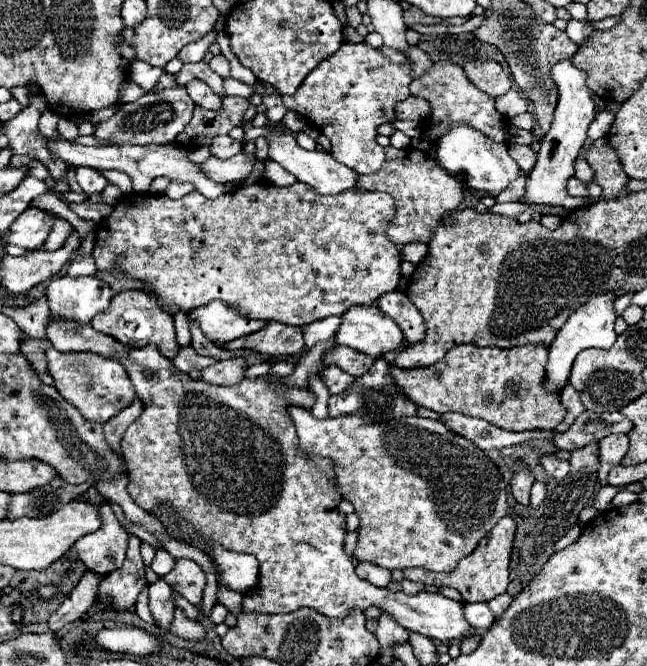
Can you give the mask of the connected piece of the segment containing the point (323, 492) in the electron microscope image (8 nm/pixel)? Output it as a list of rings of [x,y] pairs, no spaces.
[[[50,316],[46,324],[46,338],[60,352],[92,352],[104,358],[114,358],[126,368],[134,390],[144,402],[142,416],[124,432],[122,438],[122,456],[130,476],[128,494],[144,510],[154,510],[160,502],[168,502],[176,514],[180,514],[198,530],[200,538],[216,540],[224,548],[246,552],[258,558],[260,586],[250,596],[244,596],[244,612],[282,614],[306,606],[330,618],[344,618],[352,610],[366,612],[366,608],[376,606],[380,612],[388,612],[396,624],[404,626],[406,630],[420,632],[430,640],[450,642],[474,634],[462,614],[460,602],[430,592],[390,592],[388,588],[372,586],[356,576],[354,560],[346,556],[342,548],[346,538],[346,514],[338,510],[342,496],[336,492],[332,460],[324,456],[308,456],[300,448],[296,426],[288,414],[288,406],[292,406],[290,400],[280,396],[278,390],[266,390],[266,384],[308,390],[312,376],[322,378],[324,354],[336,346],[334,336],[328,342],[320,342],[300,354],[292,374],[284,378],[244,378],[236,386],[214,386],[200,378],[194,380],[180,372],[172,360],[164,358],[156,346],[148,344],[146,348],[128,348],[112,336],[96,332],[90,324],[84,324],[84,328],[72,328],[72,324],[64,324],[64,320],[52,320]]]

